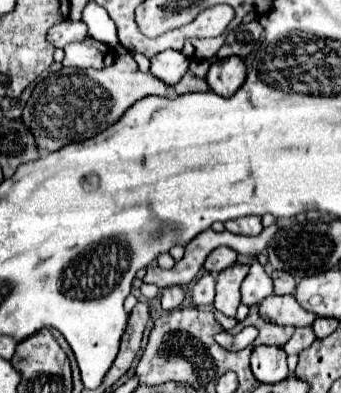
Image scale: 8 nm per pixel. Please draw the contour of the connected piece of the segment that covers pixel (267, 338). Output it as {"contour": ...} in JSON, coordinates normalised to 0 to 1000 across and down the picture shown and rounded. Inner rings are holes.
{"contour":[[[754,776],[736,781],[736,796],[730,796],[730,807],[724,807],[718,822],[724,827],[736,822],[736,827],[748,827],[760,837],[760,863],[748,873],[765,868],[771,878],[818,878],[818,883],[830,883],[848,868],[848,858],[859,852],[859,842],[865,842],[865,832],[818,832],[806,822],[771,817],[765,802],[760,802]]]}

